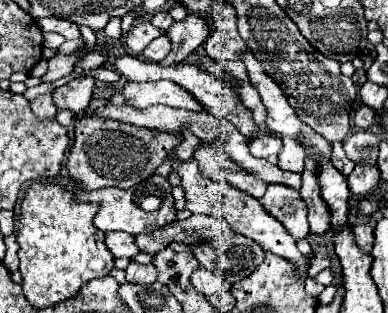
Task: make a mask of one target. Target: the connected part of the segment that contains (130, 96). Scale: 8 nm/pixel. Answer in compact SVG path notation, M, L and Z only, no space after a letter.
M158 81L158 83L126 83L122 89L122 97L126 105L136 109L146 109L150 105L168 105L180 107L188 111L200 111L200 103L188 95L180 85L172 81Z

